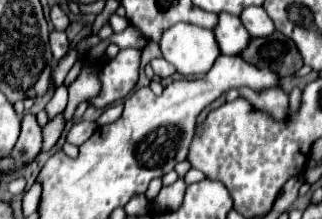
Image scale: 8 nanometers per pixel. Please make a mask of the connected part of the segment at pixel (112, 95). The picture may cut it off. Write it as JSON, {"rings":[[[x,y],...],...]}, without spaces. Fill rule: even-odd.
{"rings":[[[122,49],[114,59],[108,59],[106,63],[98,65],[98,79],[100,79],[100,95],[92,97],[88,103],[96,109],[104,109],[112,105],[118,99],[124,99],[136,85],[138,81],[138,71],[140,71],[140,51],[138,49]]]}

